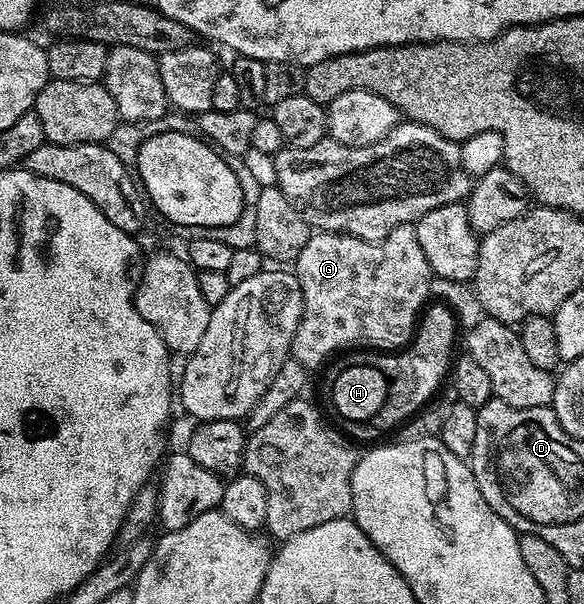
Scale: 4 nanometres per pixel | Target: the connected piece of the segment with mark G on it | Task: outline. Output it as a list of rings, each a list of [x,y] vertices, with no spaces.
[[[413,225],[396,227],[383,241],[365,241],[350,237],[347,233],[315,232],[300,251],[296,267],[302,292],[302,318],[292,339],[290,356],[295,357],[308,371],[314,371],[322,360],[321,365],[335,351],[346,351],[351,347],[401,350],[413,338],[420,314],[431,296],[432,274]]]

